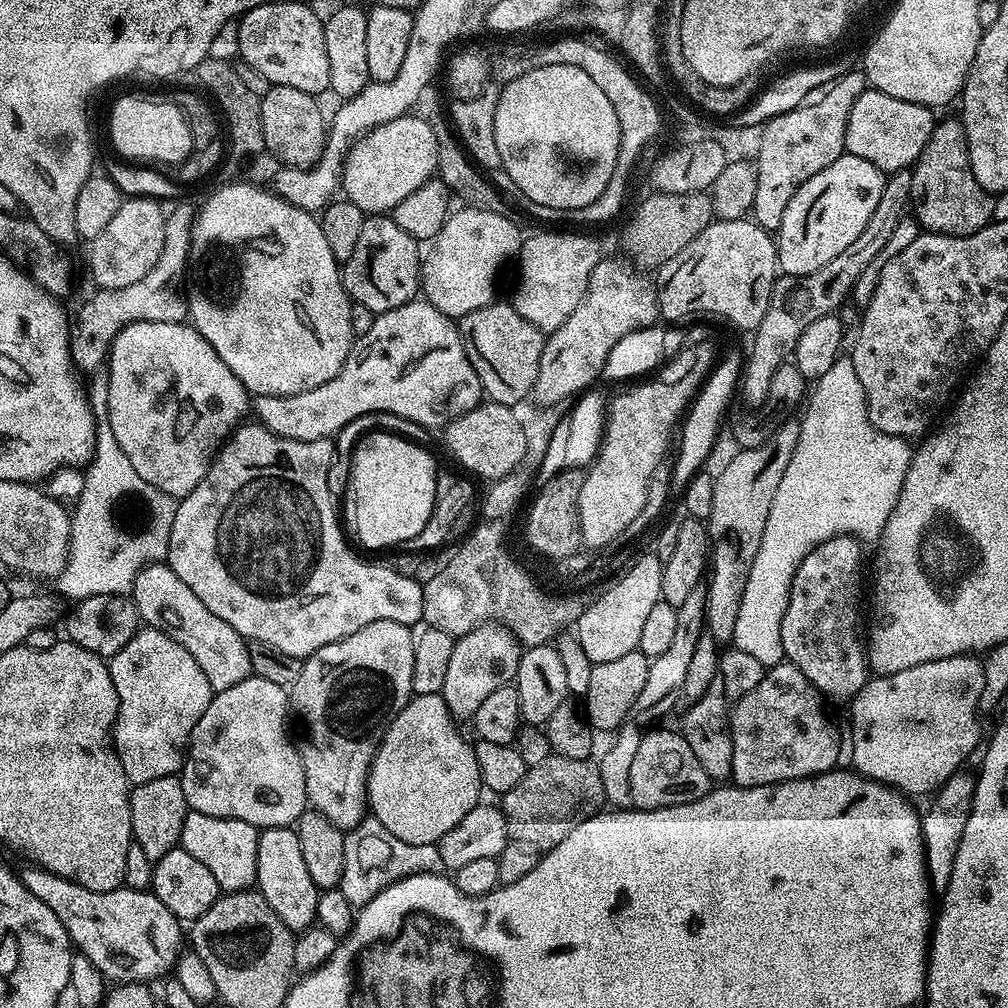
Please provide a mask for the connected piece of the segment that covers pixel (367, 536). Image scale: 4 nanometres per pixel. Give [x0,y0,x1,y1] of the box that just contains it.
[352,432,438,548]

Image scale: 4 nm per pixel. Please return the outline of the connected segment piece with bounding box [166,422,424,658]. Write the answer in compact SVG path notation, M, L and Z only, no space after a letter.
M244 422L233 431L232 435L224 441L223 448L216 453L212 466L194 486L194 490L183 497L176 505L174 526L170 526L170 546L168 547L168 567L198 594L198 599L210 614L218 614L222 622L230 622L234 630L245 640L251 642L266 642L266 646L274 646L286 654L294 654L301 658L313 656L322 646L330 646L330 642L338 642L354 630L362 630L362 626L370 626L370 622L398 622L409 626L419 625L424 618L424 585L416 579L415 575L403 576L384 564L371 564L368 560L359 560L348 549L344 541L344 532L340 529L340 520L336 517L336 508L332 505L332 488L328 485L328 475L332 472L332 443L326 440L291 440L275 436L273 432L259 422Z

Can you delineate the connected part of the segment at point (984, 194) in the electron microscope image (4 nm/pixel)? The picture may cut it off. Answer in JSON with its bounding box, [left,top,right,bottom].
[910,119,996,234]

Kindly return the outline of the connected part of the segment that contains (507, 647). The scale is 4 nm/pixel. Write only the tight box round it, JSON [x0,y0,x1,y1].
[442,622,521,721]

